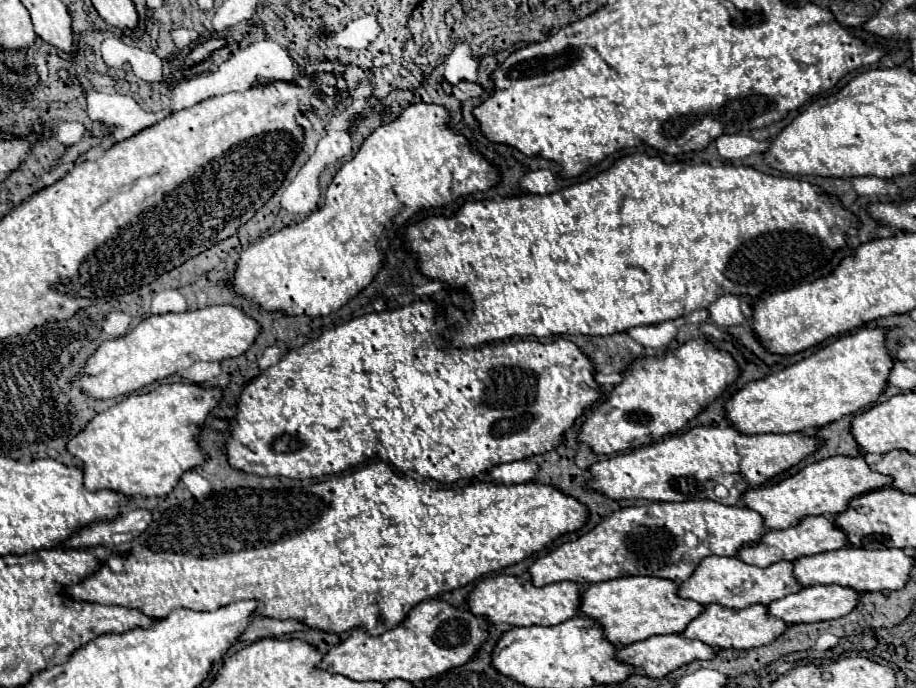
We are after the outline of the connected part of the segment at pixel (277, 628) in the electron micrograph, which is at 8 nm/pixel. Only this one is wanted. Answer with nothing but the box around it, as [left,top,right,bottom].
[241,617,305,641]

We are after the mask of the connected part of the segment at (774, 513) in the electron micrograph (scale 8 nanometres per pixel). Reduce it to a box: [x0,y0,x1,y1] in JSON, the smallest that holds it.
[743,455,893,529]

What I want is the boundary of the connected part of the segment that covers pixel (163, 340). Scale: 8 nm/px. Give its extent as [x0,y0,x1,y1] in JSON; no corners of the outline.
[75,305,261,399]

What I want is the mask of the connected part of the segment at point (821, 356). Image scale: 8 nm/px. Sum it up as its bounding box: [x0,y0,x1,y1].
[725,327,895,435]

